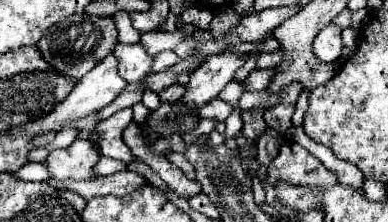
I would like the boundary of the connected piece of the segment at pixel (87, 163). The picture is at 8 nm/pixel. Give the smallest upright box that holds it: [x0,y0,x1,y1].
[45,139,99,179]

